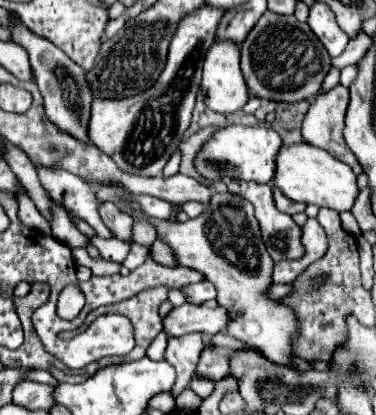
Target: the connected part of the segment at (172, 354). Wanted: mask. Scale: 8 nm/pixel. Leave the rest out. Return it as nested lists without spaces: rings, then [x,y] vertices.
[[[184,334],[178,338],[176,336],[168,338],[168,348],[164,352],[164,360],[170,362],[178,374],[176,388],[172,388],[174,396],[188,386],[188,380],[192,380],[202,348],[204,348],[204,344],[202,344],[200,334]]]

